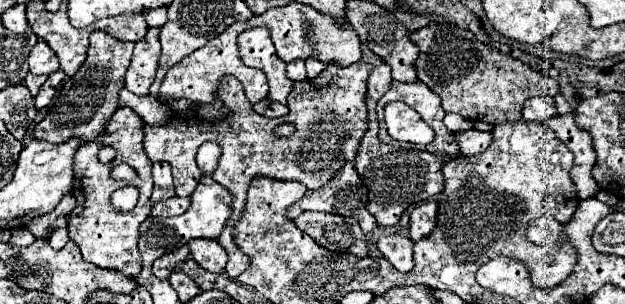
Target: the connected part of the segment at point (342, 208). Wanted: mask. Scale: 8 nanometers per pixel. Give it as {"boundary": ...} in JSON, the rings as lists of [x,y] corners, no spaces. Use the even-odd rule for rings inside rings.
{"boundary":[[[347,162],[339,174],[335,174],[335,178],[331,178],[331,182],[327,182],[327,186],[321,186],[319,190],[309,190],[299,202],[295,202],[291,206],[291,210],[287,210],[287,218],[293,220],[295,216],[299,216],[305,210],[317,210],[317,212],[329,212],[329,214],[341,214],[341,216],[351,216],[359,222],[363,232],[371,232],[377,222],[375,218],[367,212],[367,188],[361,182],[359,174],[353,168],[353,162]]]}

